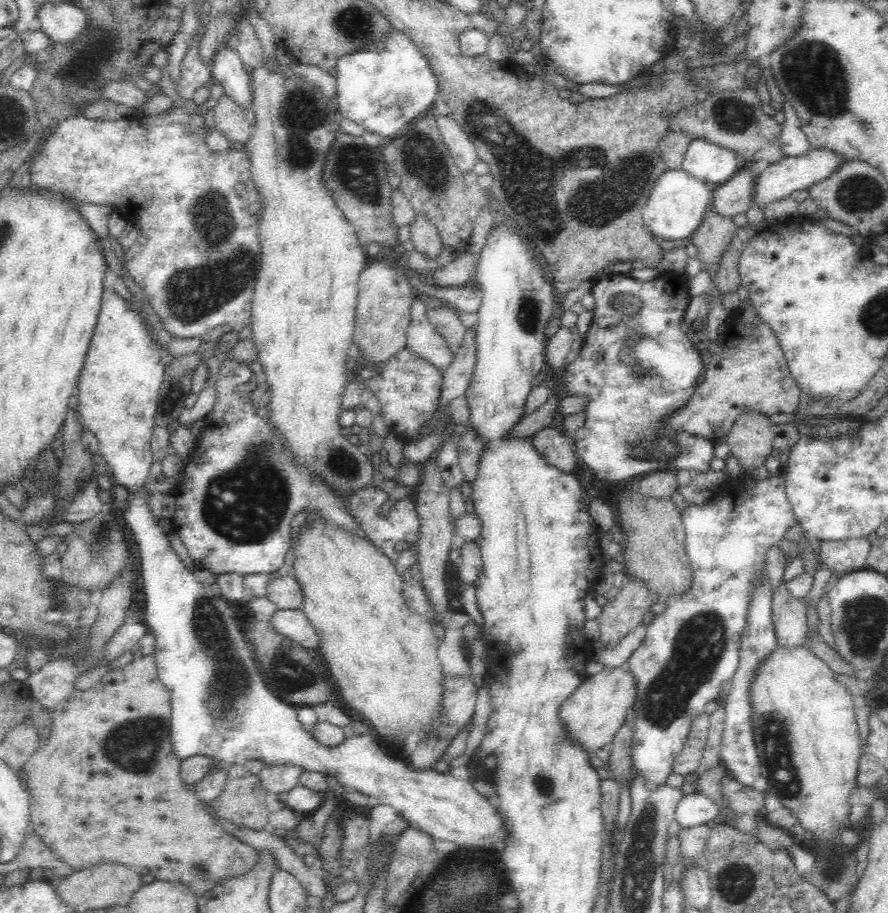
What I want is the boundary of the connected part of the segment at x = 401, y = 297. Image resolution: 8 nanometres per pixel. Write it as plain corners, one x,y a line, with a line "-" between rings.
381,257
369,259
364,270
361,270
358,290
352,344
364,352
370,365
383,365
405,347
410,322
409,308
418,292
408,283
407,275
394,270

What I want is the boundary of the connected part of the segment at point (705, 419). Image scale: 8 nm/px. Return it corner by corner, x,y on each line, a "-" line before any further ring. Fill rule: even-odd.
752,302
736,309
730,322
719,334
719,339
710,341
710,363
707,364
702,382
696,386
694,394
684,402
682,408
666,414
664,420
660,420
660,427
711,439
727,435
744,408
769,417
797,410
800,389
790,377
788,364
774,331
756,312

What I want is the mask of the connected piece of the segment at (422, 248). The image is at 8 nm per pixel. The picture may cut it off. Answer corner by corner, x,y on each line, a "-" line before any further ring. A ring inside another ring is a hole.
415,213
414,221
409,225
414,249
426,258
436,258
444,250
438,230
424,214

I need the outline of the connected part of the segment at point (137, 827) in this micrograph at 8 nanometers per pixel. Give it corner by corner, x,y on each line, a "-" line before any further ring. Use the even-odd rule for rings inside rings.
142,655
132,659
125,667
105,673
99,684
86,691
76,689
68,702
58,704
52,714
50,734
39,742
39,747
32,753
23,766
26,776
26,792
30,797
30,830
37,834
42,843
55,856
64,861
73,870
87,869
97,864
114,862
134,867
139,871
153,872
154,880
181,882
201,897
206,891
214,889
218,883
230,878
249,873
259,861
259,852
252,846
230,834
213,816
208,801
198,798
194,791
180,779
181,759
173,751
170,740
170,717
172,706
170,691
160,683
156,672
156,661
152,655

